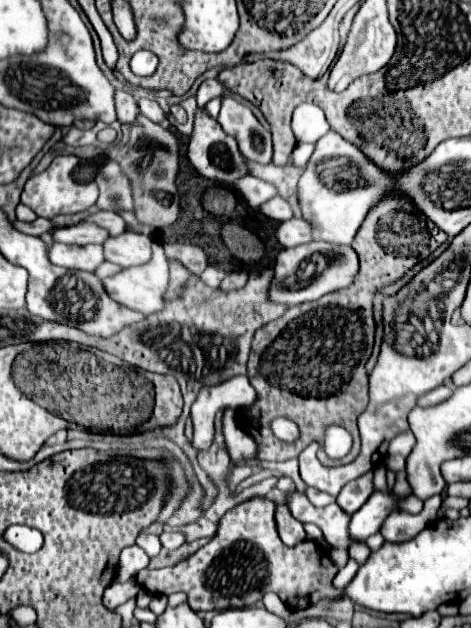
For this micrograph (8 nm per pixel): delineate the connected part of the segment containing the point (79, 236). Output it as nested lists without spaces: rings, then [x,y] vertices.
[[[80,223],[80,225],[56,229],[56,243],[74,243],[74,245],[104,243],[104,237],[108,237],[108,231],[96,227],[94,223]]]

